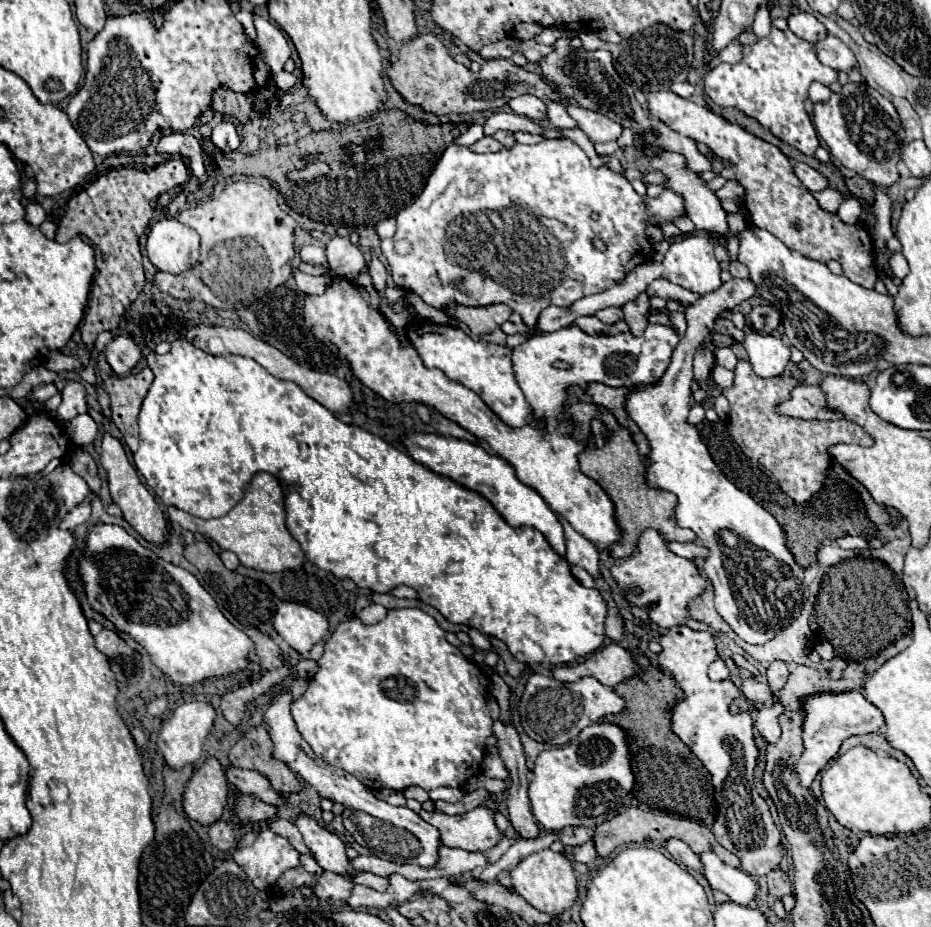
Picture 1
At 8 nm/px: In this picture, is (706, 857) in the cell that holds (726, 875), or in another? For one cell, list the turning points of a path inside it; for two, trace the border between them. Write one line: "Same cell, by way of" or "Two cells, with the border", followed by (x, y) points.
Same cell, by way of (716, 867)

